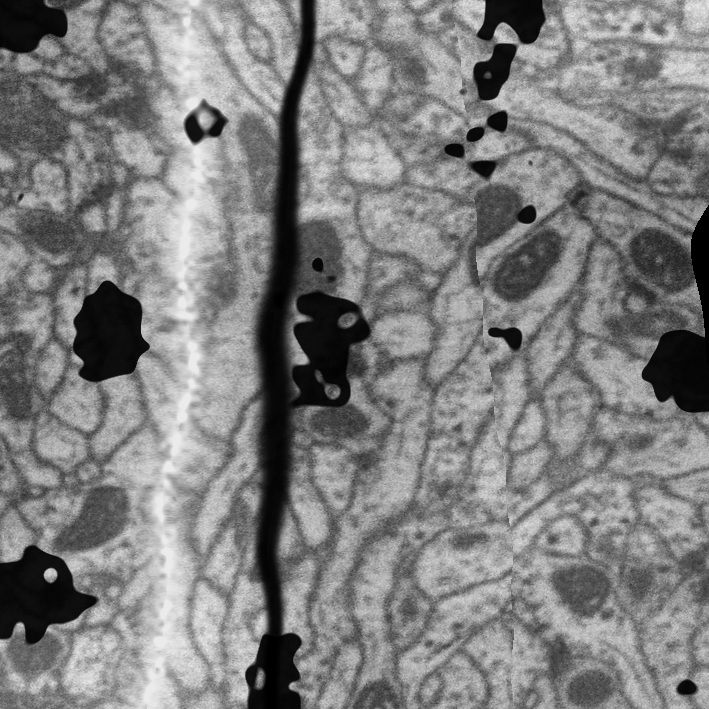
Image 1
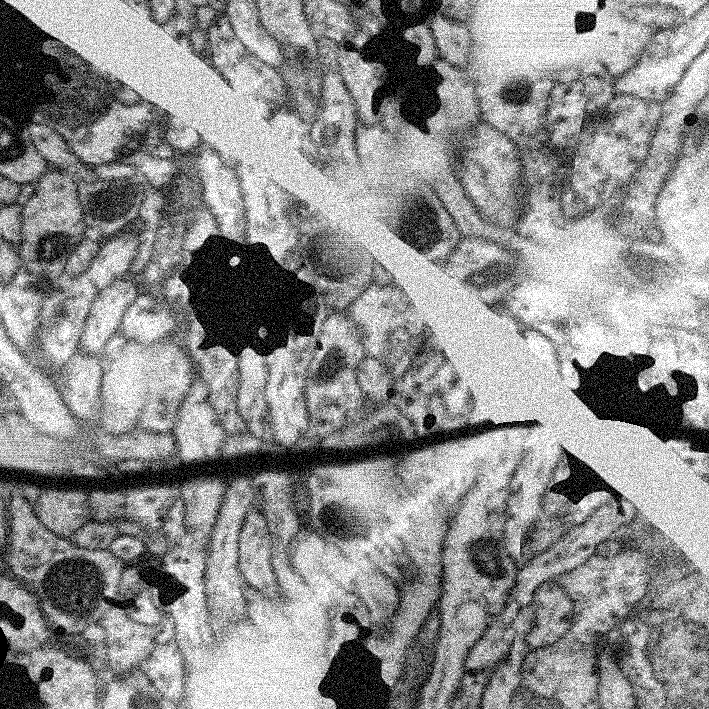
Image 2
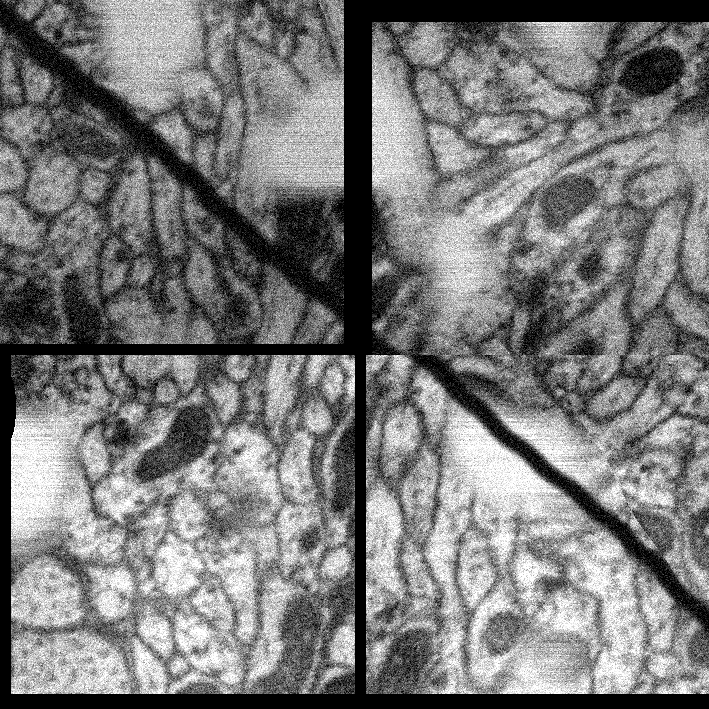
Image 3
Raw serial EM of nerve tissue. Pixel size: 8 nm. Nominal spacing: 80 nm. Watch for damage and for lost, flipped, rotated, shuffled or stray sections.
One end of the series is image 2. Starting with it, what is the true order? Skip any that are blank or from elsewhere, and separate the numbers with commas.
2, 1, 3

